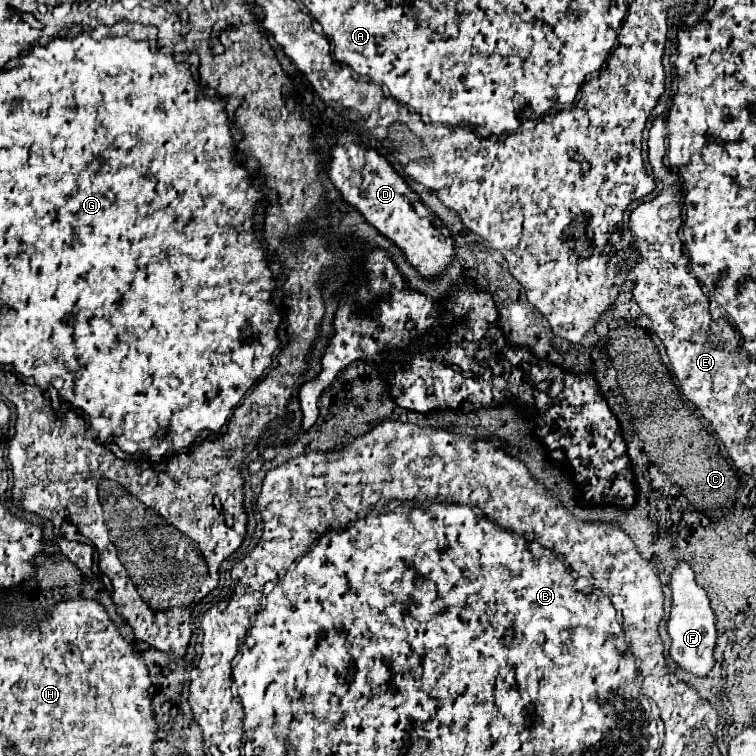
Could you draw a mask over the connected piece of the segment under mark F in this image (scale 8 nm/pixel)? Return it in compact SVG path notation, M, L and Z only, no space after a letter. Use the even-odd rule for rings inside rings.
M682 559L676 561L672 575L670 575L670 589L672 589L672 609L670 619L666 623L666 631L672 639L670 645L670 657L686 671L704 677L714 667L712 649L716 643L716 627L714 627L714 613L710 609L710 601L706 597L706 591L694 581L694 571L690 565Z

